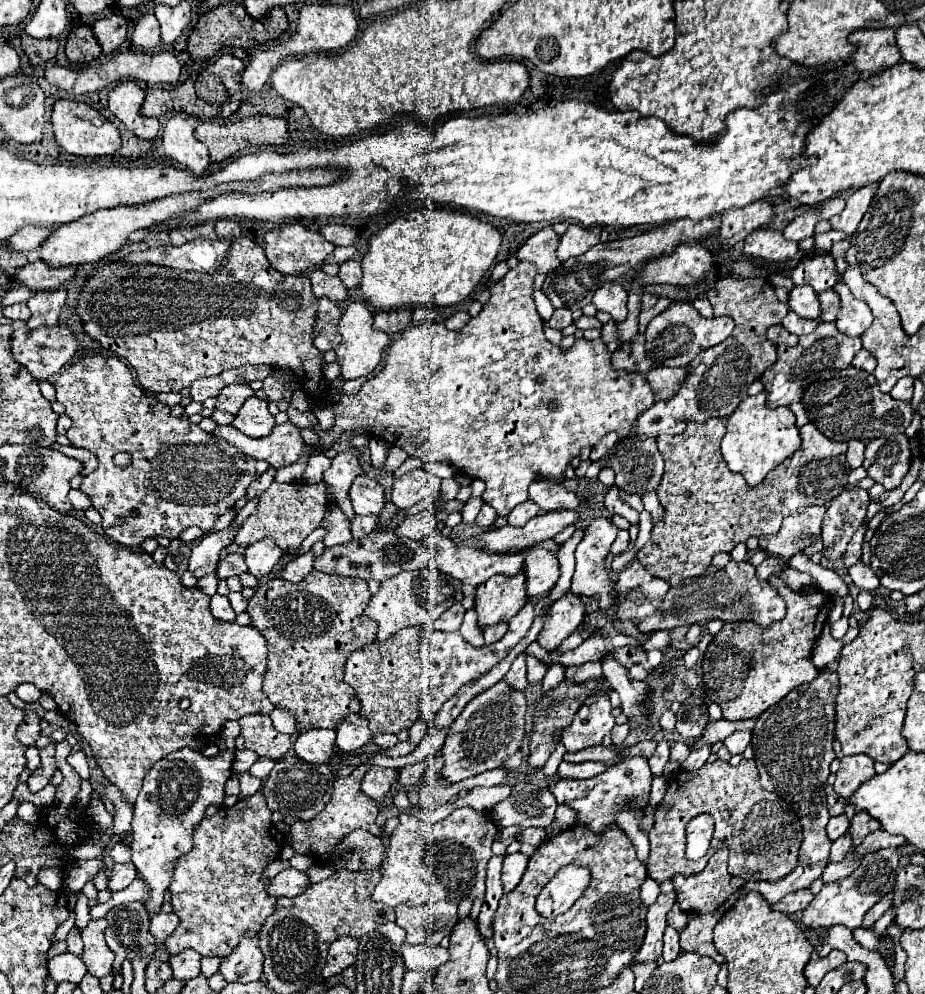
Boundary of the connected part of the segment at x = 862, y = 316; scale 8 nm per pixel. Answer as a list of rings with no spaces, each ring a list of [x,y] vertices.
[[[838,281],[833,286],[833,290],[841,298],[839,314],[835,320],[837,328],[843,334],[861,336],[863,330],[867,330],[867,326],[871,326],[871,322],[873,322],[873,314],[871,314],[869,306],[863,300],[857,300],[843,281]]]

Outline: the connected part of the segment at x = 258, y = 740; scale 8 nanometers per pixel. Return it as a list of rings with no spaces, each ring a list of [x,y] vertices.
[[[243,716],[239,720],[239,726],[241,736],[245,740],[245,748],[257,752],[263,758],[281,760],[293,746],[293,738],[289,734],[277,732],[269,716]]]

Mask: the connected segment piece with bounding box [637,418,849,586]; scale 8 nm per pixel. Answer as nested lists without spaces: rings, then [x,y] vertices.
[[[713,418],[703,426],[699,426],[697,422],[689,422],[683,434],[657,438],[657,448],[665,460],[665,474],[657,490],[659,502],[665,508],[665,518],[663,522],[653,526],[649,542],[637,552],[637,560],[643,564],[643,568],[653,576],[671,582],[671,586],[677,586],[685,578],[701,576],[717,552],[731,552],[739,542],[747,542],[751,536],[759,538],[765,534],[775,534],[781,528],[785,516],[799,514],[807,506],[827,504],[837,494],[841,494],[847,486],[849,476],[849,466],[845,460],[847,442],[839,444],[829,440],[811,422],[805,424],[799,432],[803,440],[801,450],[797,450],[791,458],[787,458],[787,462],[771,470],[771,474],[767,474],[767,478],[755,488],[749,488],[741,474],[727,470],[727,464],[721,458],[719,444],[725,434],[725,422],[721,418]]]

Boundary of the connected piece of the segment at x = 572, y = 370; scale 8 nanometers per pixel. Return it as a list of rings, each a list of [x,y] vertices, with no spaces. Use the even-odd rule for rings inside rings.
[[[519,262],[517,268],[511,268],[505,274],[505,278],[499,280],[491,288],[491,298],[483,306],[479,316],[471,318],[461,332],[447,330],[445,324],[441,324],[441,322],[425,322],[425,324],[409,326],[401,334],[401,338],[389,346],[383,370],[377,376],[369,378],[357,394],[349,396],[349,394],[341,392],[341,402],[333,402],[333,406],[335,406],[335,424],[333,424],[333,428],[329,432],[323,432],[321,428],[315,430],[319,434],[319,444],[315,448],[317,450],[327,450],[335,440],[341,438],[343,432],[365,432],[367,430],[371,436],[377,436],[377,438],[385,440],[389,446],[403,448],[409,456],[419,458],[421,462],[447,462],[457,472],[461,472],[461,474],[465,474],[469,478],[483,480],[487,484],[487,490],[483,494],[483,502],[493,506],[499,516],[507,516],[517,504],[529,500],[527,488],[529,488],[531,482],[541,480],[545,476],[553,476],[557,480],[563,480],[563,470],[569,466],[569,462],[579,454],[579,450],[583,446],[593,446],[607,432],[617,432],[621,438],[625,438],[631,432],[631,426],[635,424],[635,418],[655,402],[655,394],[653,394],[651,386],[647,384],[647,380],[641,374],[627,372],[627,370],[615,370],[611,366],[611,352],[607,350],[607,344],[601,338],[591,340],[591,342],[585,340],[585,338],[575,340],[575,344],[573,344],[573,348],[569,352],[561,352],[559,346],[551,344],[545,338],[545,334],[543,334],[543,320],[537,314],[537,308],[535,308],[533,298],[531,298],[535,274],[537,274],[537,270],[535,270],[535,266],[531,266],[531,262]],[[551,402],[557,404],[557,410],[549,408]]]

